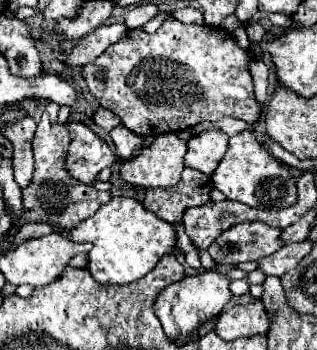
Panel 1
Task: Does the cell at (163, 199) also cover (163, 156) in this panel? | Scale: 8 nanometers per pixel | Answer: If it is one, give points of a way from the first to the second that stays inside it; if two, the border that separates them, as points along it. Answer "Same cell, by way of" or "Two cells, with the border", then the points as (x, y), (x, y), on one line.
Two cells, with the border (145, 189), (156, 189), (157, 187), (163, 189), (175, 188), (176, 184), (178, 184), (178, 182), (180, 182), (181, 180), (181, 175), (185, 167)

